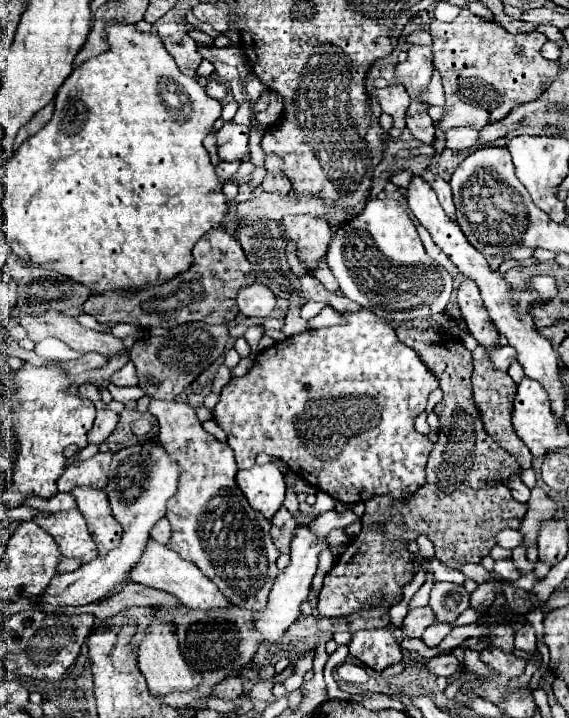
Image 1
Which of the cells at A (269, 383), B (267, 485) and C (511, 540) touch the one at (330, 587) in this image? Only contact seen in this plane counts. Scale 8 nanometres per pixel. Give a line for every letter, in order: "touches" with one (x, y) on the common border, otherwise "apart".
A: touches (413, 491)
B: apart
C: touches (503, 529)

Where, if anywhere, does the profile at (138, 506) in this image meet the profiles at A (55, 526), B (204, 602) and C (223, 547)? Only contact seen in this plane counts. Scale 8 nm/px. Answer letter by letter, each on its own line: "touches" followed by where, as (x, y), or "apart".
A: touches (90, 560)
B: touches (139, 559)
C: touches (178, 476)

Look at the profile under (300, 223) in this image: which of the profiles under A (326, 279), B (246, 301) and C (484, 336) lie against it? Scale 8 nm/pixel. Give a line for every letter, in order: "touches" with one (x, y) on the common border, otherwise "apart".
A: touches (316, 266)
B: apart
C: apart

